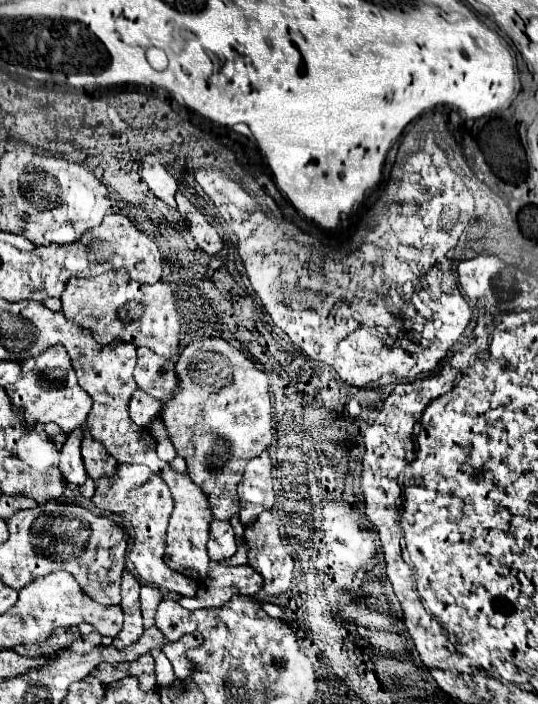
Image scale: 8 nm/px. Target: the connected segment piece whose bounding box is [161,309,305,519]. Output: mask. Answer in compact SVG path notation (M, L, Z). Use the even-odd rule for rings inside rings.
M203 309L203 319L199 319L195 313L179 315L179 319L181 329L203 329L203 333L199 339L189 341L179 353L179 361L175 365L179 393L163 405L161 419L167 425L167 435L177 455L181 455L187 463L187 475L209 497L213 515L217 519L231 519L239 511L237 485L243 477L247 461L265 451L275 435L277 419L273 419L273 415L279 413L273 413L273 389L277 389L277 393L283 397L285 393L289 393L289 389L285 389L285 385L289 385L289 377L285 377L285 365L289 365L289 361L297 361L297 357L305 357L305 353L301 353L301 349L297 349L297 345L293 345L293 341L289 341L289 337L275 325L263 325L263 331L241 331L237 315L225 317L221 315L221 311L215 309ZM213 319L225 319L231 323L229 329L233 329L233 341L225 341L225 337L219 337L223 335L223 331L213 331ZM217 437L225 437L227 441L231 441L229 461L225 463L225 469L219 471L205 465L205 457L211 453L213 441Z

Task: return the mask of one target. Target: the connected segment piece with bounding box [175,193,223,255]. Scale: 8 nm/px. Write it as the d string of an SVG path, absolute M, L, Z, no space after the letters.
M177 193L175 195L175 201L177 201L177 211L183 215L183 219L187 221L189 225L189 231L193 235L193 239L197 241L197 245L213 255L213 253L219 253L223 249L223 241L219 237L219 233L215 231L215 227L207 221L207 217L203 213L199 213L195 209L195 205L183 195L183 193Z

